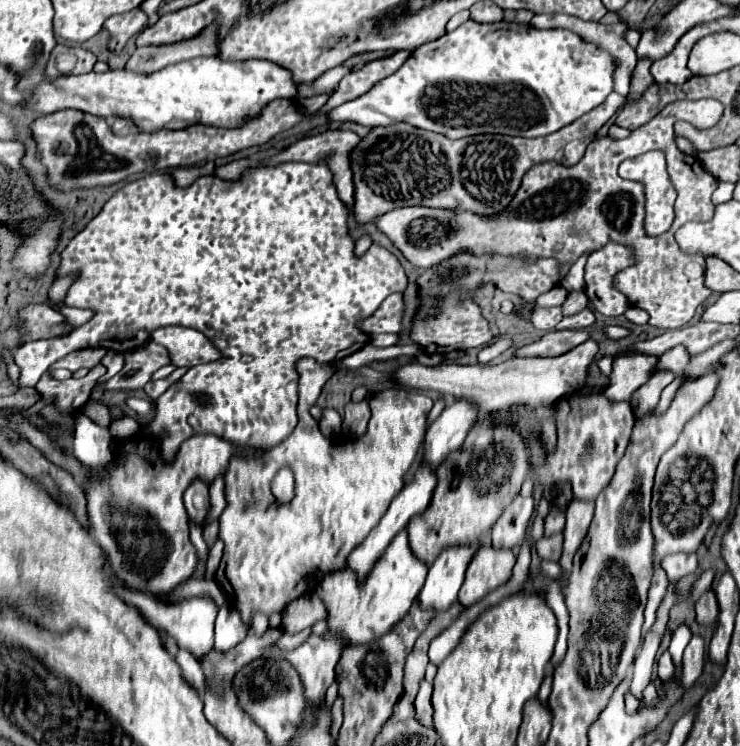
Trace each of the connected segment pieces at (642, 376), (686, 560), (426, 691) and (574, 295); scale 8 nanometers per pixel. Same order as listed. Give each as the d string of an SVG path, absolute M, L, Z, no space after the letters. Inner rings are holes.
M645 353L621 355L613 361L613 373L609 377L609 387L603 391L609 401L629 401L631 395L649 381L651 369L657 357Z
M685 553L665 555L665 557L661 557L659 567L667 573L667 579L671 583L677 583L697 571L697 555L695 553L693 555L685 555Z
M423 681L419 695L415 699L415 709L417 709L417 721L423 723L425 727L433 729L433 705L431 705L431 693L433 693L433 685Z
M571 291L565 299L565 303L561 305L563 315L575 315L579 311L583 311L587 307L587 295L583 291Z

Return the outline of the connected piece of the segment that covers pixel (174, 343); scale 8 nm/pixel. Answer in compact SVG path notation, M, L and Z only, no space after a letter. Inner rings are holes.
M159 327L151 334L151 341L167 347L171 363L175 367L193 367L197 363L209 363L221 359L221 353L201 333L191 327Z

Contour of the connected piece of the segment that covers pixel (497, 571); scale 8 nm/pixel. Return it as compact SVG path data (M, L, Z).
M481 547L469 569L465 573L465 583L459 591L459 603L471 607L473 603L481 601L487 593L495 591L495 579L499 585L511 579L511 571L515 565L515 555L511 551L501 551L493 547Z

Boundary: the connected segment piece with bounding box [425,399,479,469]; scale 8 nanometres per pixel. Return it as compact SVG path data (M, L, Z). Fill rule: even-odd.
M465 399L449 401L437 421L427 429L425 461L435 469L451 451L457 451L477 417L479 407L473 407L473 403L465 403Z

